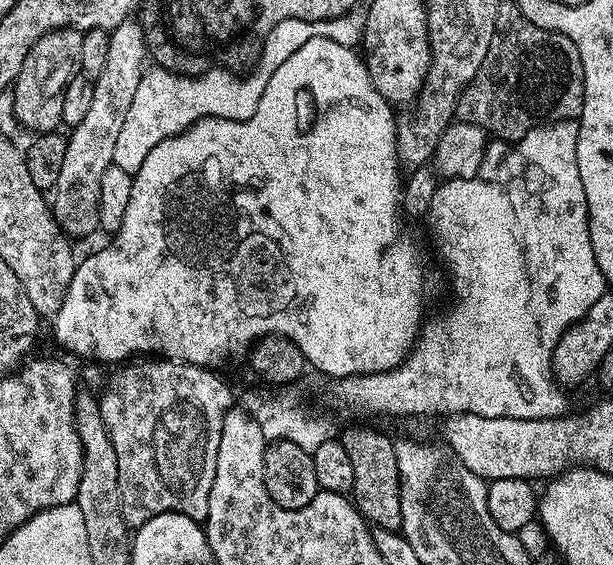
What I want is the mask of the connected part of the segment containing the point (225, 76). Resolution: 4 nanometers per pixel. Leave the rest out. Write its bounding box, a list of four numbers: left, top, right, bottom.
[113,18,346,176]

